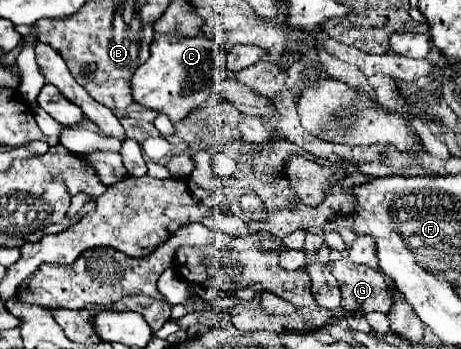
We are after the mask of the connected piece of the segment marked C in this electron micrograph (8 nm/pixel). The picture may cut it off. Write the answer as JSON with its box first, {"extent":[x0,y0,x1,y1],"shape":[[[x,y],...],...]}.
{"extent":[132,34,228,122],"shape":[[[204,34],[174,36],[174,40],[156,36],[150,46],[150,58],[132,76],[132,96],[136,102],[164,112],[172,122],[178,122],[198,108],[198,104],[204,104],[212,96],[212,86],[226,78],[228,70],[226,62],[222,62],[222,46],[216,40]]]}

